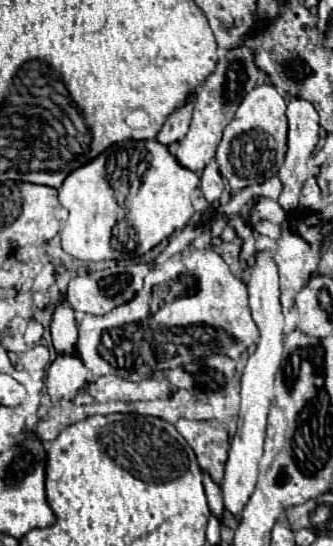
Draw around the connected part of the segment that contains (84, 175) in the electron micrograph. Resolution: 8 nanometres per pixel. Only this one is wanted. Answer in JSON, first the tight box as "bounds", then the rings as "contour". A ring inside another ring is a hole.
{"bounds":[59,139,199,263],"contour":[[[153,139],[111,145],[97,159],[71,171],[59,189],[59,203],[69,211],[67,223],[61,231],[61,249],[81,263],[135,259],[189,223],[193,215],[191,197],[197,191],[199,181],[197,173],[181,167],[167,149]]]}

